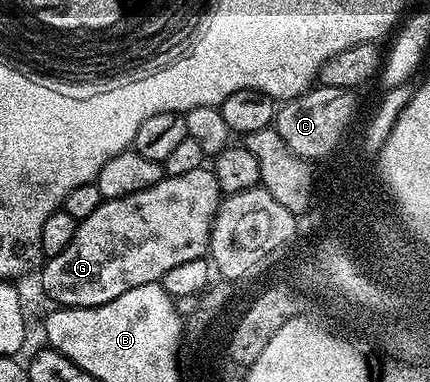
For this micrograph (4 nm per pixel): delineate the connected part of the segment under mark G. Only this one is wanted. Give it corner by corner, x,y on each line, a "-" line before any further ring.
209,167
186,171
184,175
174,177
162,176
159,183
143,191
135,191
126,197
102,200
101,205
95,207
91,215
87,215
87,219
77,222
71,243
67,243
67,247
63,247
59,255
48,258
40,266
41,289
53,303
74,309
99,307
103,303
111,303
111,299
119,299
119,295
123,295
131,287
160,282
161,277
171,271
171,267
179,267
179,263
206,256
213,220
222,200
221,188

